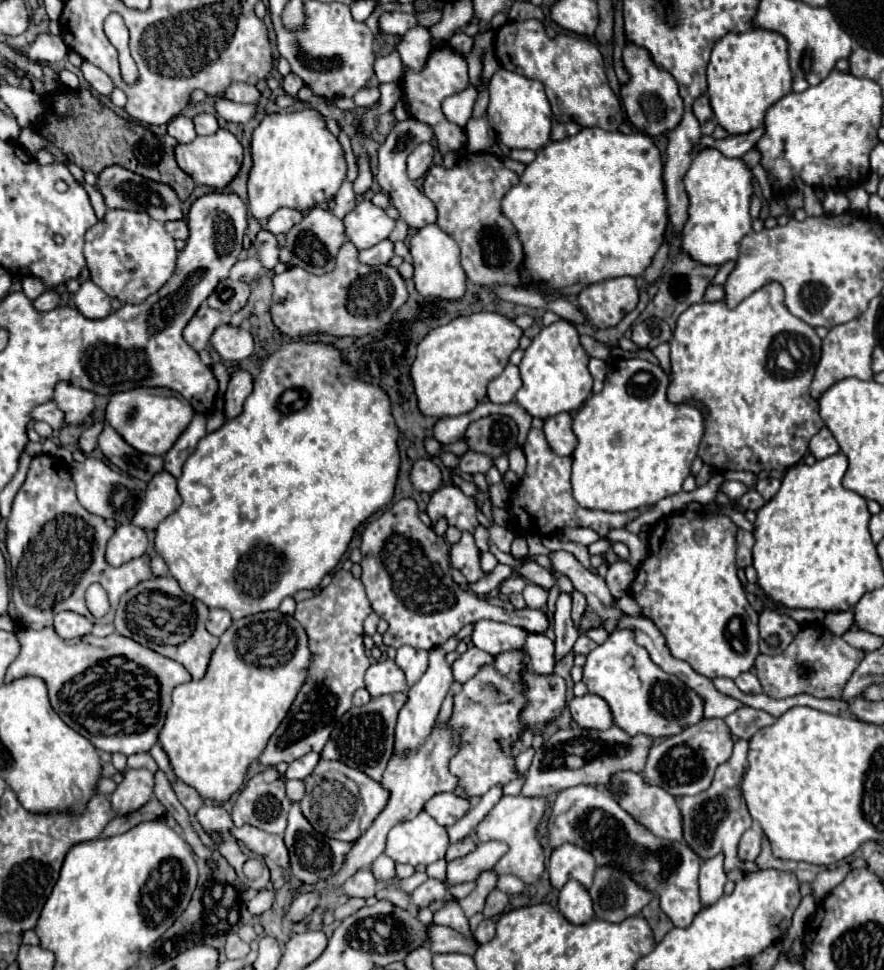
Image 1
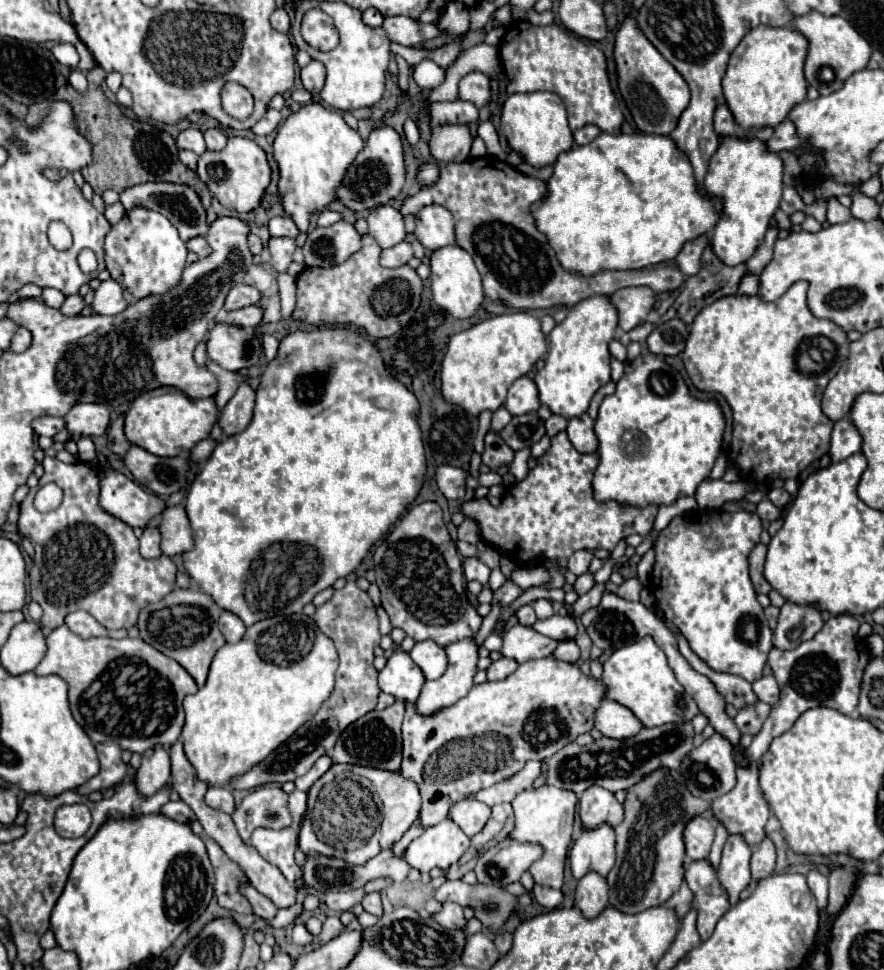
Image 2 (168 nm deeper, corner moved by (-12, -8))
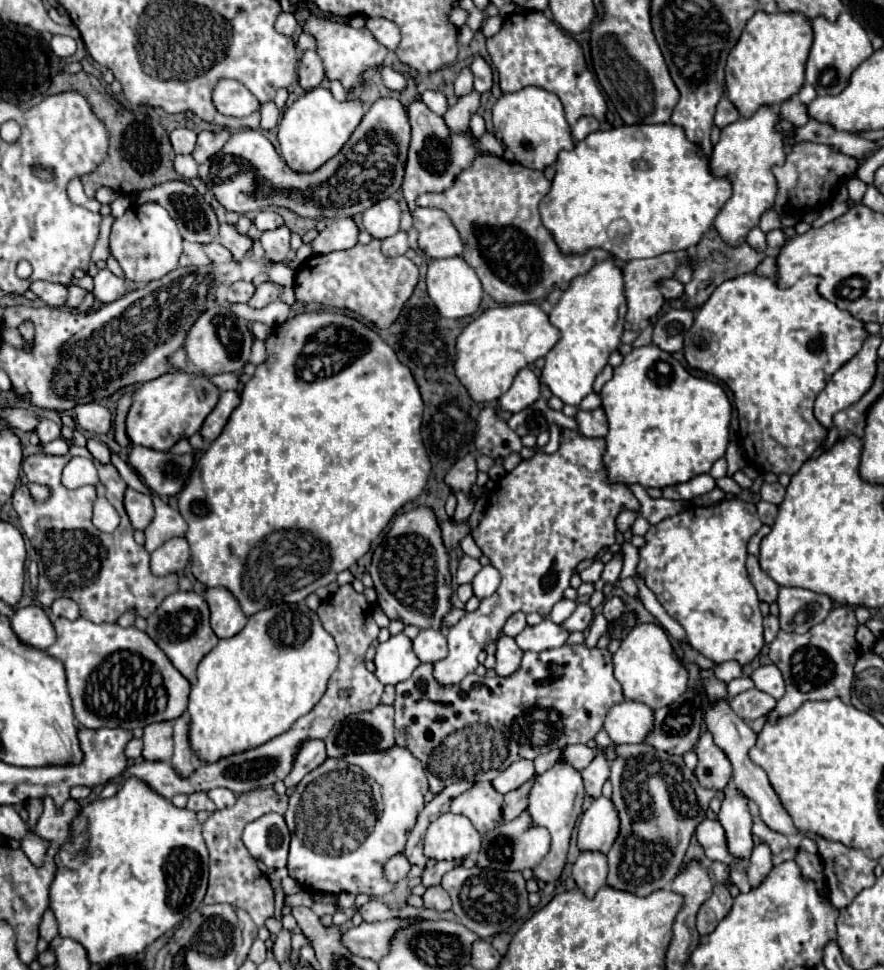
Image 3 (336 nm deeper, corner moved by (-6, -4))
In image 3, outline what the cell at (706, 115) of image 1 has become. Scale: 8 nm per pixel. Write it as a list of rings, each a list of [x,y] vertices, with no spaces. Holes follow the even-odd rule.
[[[723,96],[723,98],[719,100],[719,104],[717,104],[717,112],[715,112],[715,124],[717,124],[719,128],[725,128],[727,124],[735,122],[737,118],[739,118],[737,108],[733,106],[733,102],[731,102],[727,96]]]

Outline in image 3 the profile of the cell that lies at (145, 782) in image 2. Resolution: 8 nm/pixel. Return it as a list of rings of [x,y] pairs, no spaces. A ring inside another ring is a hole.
[[[173,722],[147,724],[143,734],[145,760],[171,760],[173,756]]]

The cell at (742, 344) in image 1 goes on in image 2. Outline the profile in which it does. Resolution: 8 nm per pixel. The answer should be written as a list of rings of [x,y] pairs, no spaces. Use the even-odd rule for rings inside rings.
[[[795,282],[777,302],[771,302],[771,304],[761,302],[759,296],[751,296],[751,298],[749,296],[725,296],[725,298],[713,302],[711,306],[703,308],[699,312],[699,316],[693,320],[691,332],[689,332],[689,338],[687,338],[687,346],[685,346],[683,354],[681,354],[685,370],[687,370],[693,386],[699,388],[701,392],[717,392],[717,394],[721,394],[727,400],[727,404],[731,406],[731,410],[733,410],[733,432],[731,432],[729,456],[737,456],[737,464],[731,464],[731,466],[735,466],[737,470],[741,470],[741,474],[743,474],[745,480],[765,482],[767,478],[769,480],[773,480],[773,478],[781,478],[781,480],[799,478],[815,460],[819,460],[823,454],[829,452],[829,440],[831,440],[833,422],[821,410],[821,392],[825,390],[827,382],[835,376],[835,372],[839,372],[841,362],[847,356],[849,342],[845,338],[845,332],[839,330],[833,322],[813,318],[813,314],[807,308],[805,290],[807,290],[807,282]]]

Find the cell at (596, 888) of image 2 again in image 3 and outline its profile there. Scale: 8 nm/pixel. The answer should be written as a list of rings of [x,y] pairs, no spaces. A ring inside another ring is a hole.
[[[581,852],[573,864],[573,880],[589,898],[607,882],[607,860],[603,852]]]

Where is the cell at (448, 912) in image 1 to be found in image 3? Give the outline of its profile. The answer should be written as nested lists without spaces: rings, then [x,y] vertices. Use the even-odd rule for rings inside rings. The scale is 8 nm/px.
[[[431,886],[423,894],[423,906],[437,912],[445,912],[445,910],[451,910],[451,900],[449,900],[449,894],[441,886]]]

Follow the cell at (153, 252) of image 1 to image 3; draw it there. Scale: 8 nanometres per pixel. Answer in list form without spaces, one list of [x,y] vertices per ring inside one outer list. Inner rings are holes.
[[[141,204],[131,206],[123,218],[117,218],[113,222],[111,230],[111,254],[119,260],[125,276],[137,284],[147,284],[151,280],[159,280],[171,270],[177,268],[179,256],[181,256],[181,234],[175,224],[175,220],[161,208],[159,204]]]

